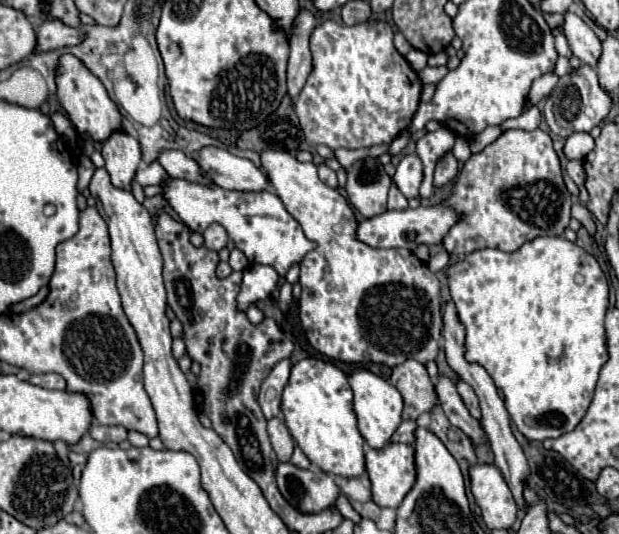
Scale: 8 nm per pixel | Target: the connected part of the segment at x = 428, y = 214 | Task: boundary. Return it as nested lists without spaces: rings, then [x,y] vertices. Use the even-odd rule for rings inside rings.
[[[445,203],[429,205],[429,207],[417,207],[417,209],[401,209],[401,211],[387,211],[383,215],[365,219],[359,223],[357,237],[359,241],[371,245],[371,247],[405,247],[415,251],[419,245],[441,245],[449,233],[449,229],[461,221],[461,213]]]

